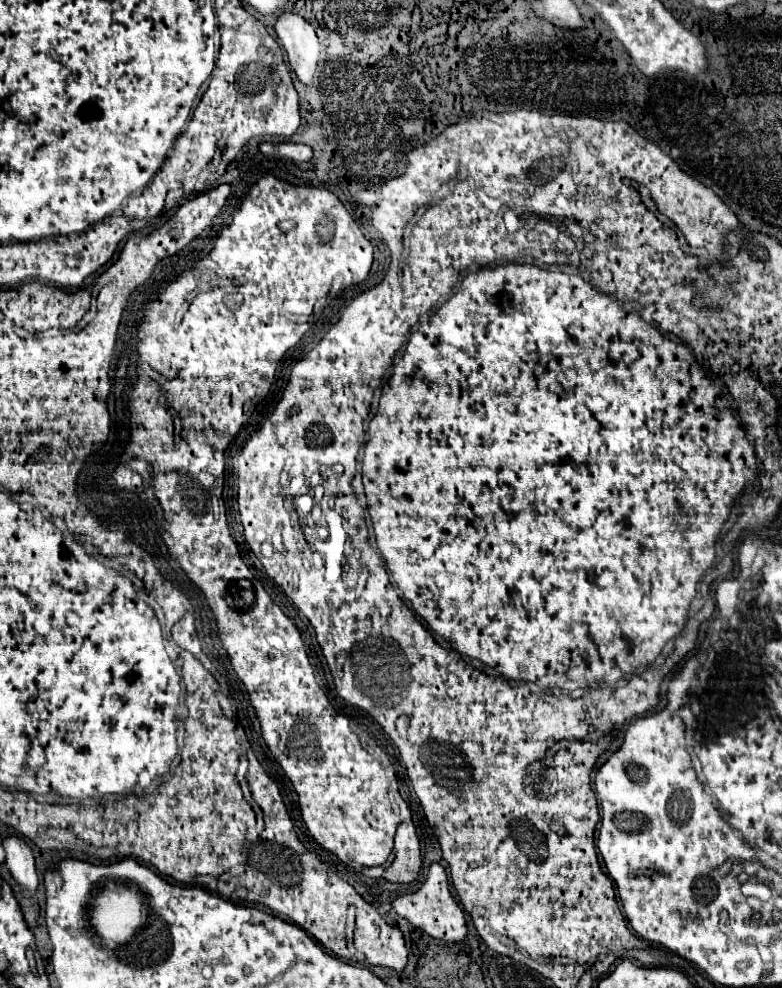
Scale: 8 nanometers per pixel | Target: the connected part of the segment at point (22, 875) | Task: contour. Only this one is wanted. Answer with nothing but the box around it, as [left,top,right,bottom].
[4,837,38,891]

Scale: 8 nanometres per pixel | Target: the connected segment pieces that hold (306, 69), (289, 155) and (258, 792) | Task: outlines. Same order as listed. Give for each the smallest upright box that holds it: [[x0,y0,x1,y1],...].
[[274,11,320,85],[278,142,313,163],[246,750,288,811]]

